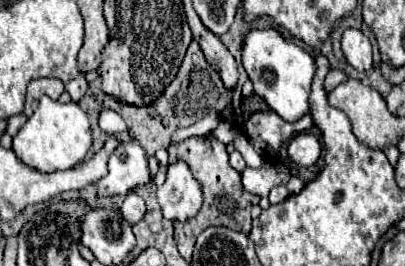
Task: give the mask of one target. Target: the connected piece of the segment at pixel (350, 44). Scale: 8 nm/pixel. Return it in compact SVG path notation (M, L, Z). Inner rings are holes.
M347 29L341 39L345 59L357 71L369 71L373 67L373 49L371 41L359 29Z

